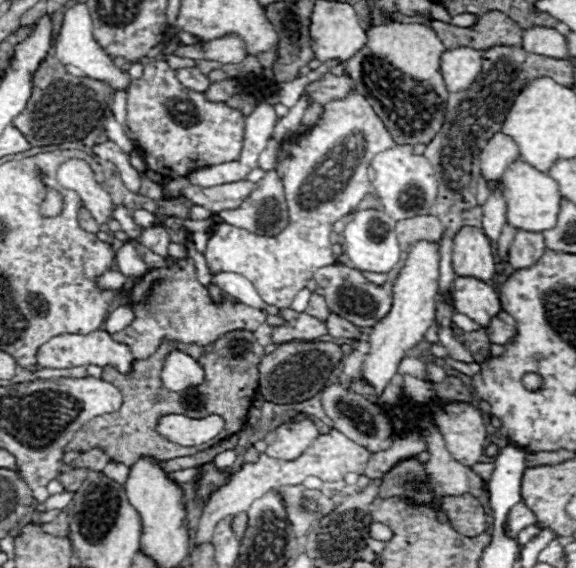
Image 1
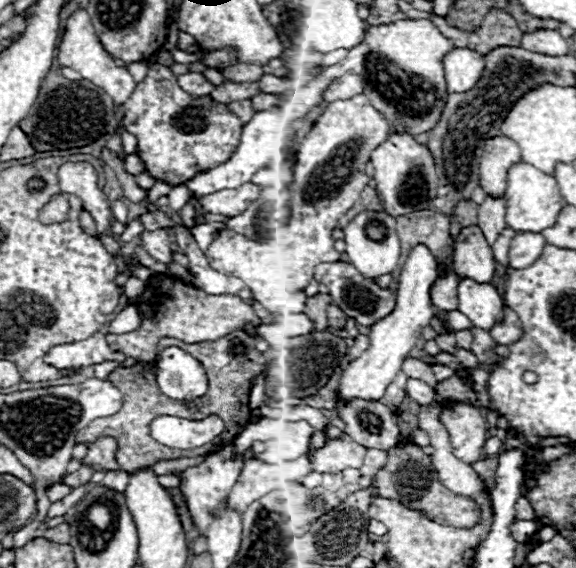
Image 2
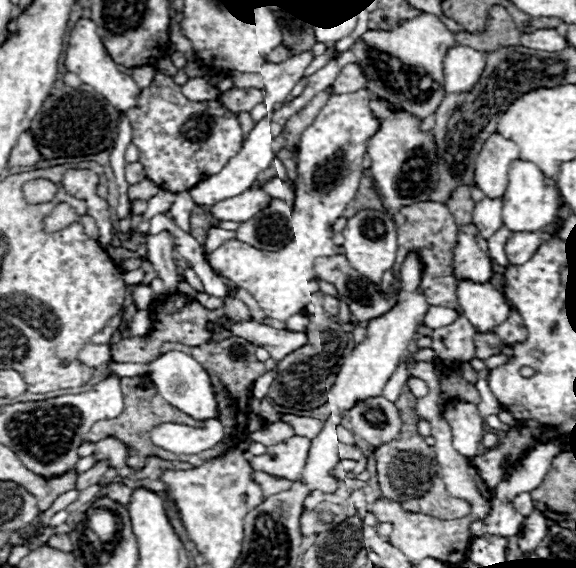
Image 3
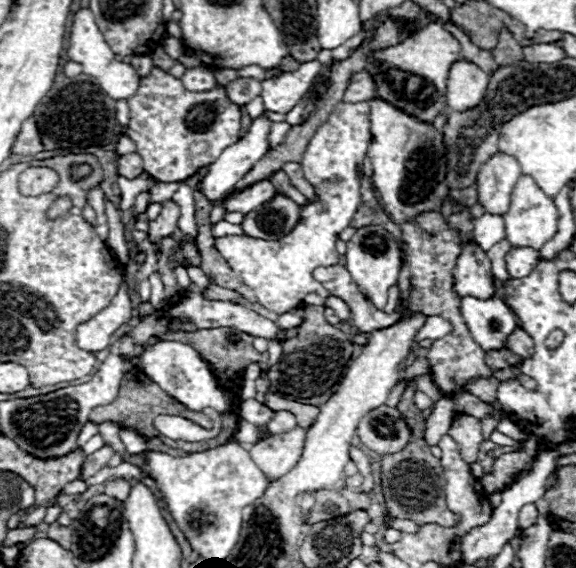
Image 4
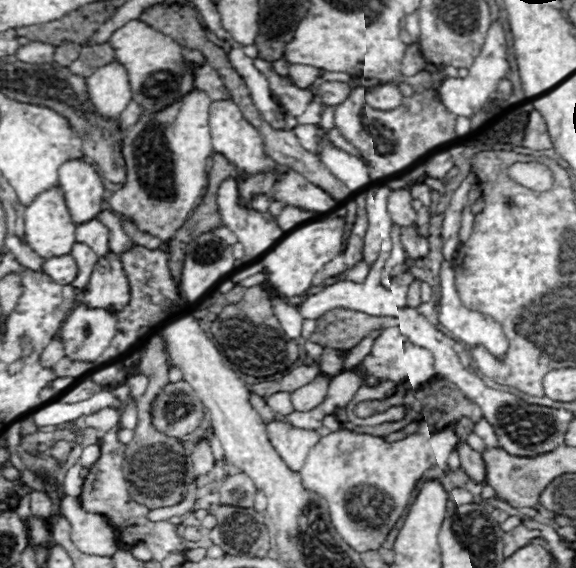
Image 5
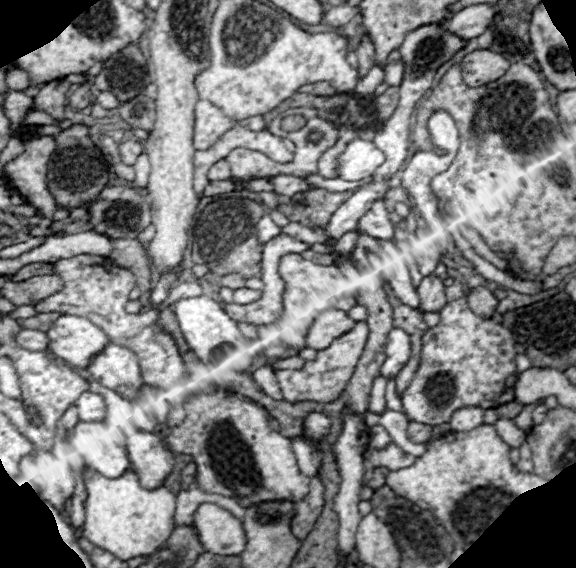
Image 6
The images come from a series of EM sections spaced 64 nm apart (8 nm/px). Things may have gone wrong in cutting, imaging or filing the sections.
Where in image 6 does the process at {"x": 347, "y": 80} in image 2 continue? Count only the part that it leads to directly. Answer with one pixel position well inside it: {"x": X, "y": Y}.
{"x": 307, "y": 509}

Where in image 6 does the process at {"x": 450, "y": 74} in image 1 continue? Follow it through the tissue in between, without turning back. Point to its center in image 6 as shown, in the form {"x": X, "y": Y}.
{"x": 221, "y": 533}

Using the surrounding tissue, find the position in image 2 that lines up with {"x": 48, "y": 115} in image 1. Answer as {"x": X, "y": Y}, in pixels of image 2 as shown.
{"x": 48, "y": 119}

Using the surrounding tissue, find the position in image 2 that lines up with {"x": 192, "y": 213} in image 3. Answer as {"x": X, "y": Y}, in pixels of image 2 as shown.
{"x": 190, "y": 207}

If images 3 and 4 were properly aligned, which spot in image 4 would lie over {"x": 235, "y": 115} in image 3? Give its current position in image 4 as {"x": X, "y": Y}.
{"x": 233, "y": 105}

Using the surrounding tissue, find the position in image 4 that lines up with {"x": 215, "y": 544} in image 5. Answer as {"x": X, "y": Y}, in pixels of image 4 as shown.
{"x": 356, "y": 557}

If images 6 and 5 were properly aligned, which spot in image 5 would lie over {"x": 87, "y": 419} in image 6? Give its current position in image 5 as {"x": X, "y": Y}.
{"x": 55, "y": 264}

